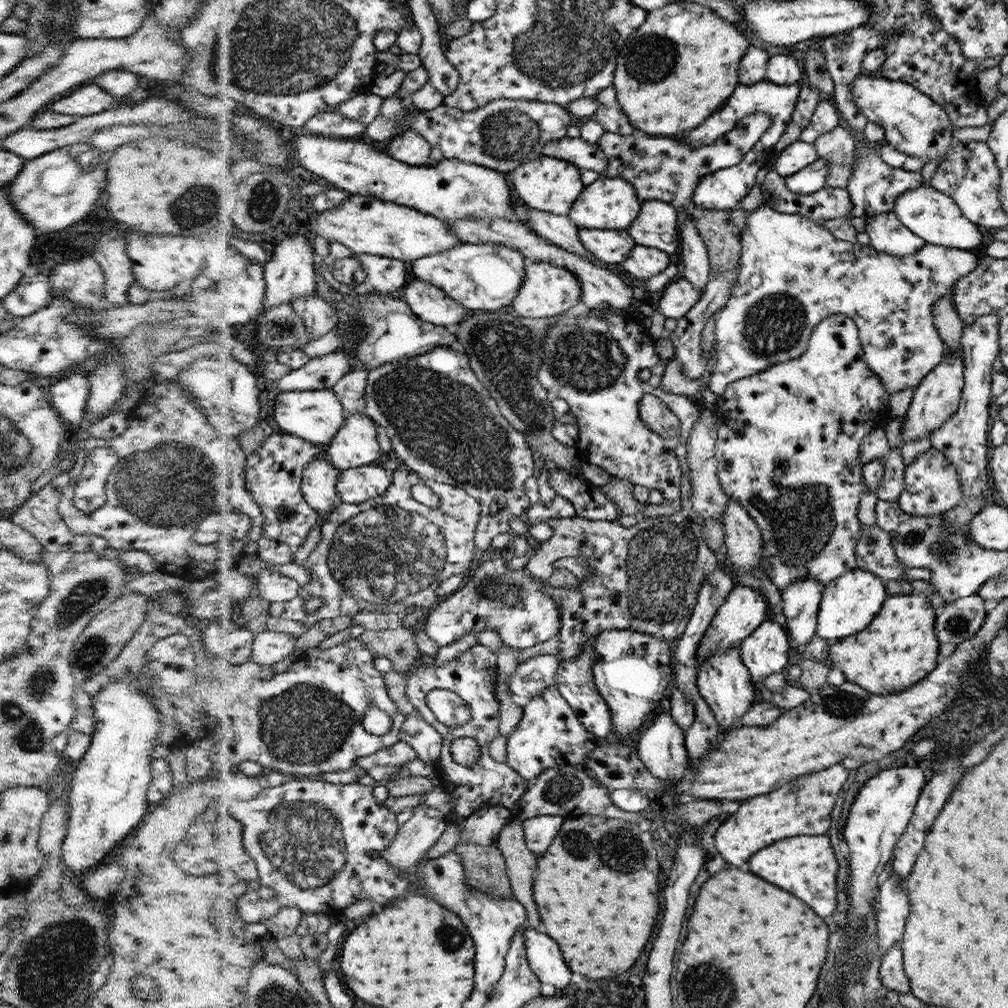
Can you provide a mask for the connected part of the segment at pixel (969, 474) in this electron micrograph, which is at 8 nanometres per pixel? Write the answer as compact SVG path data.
M986 313L976 322L966 325L960 341L963 355L963 395L959 403L959 411L944 422L930 435L931 446L940 449L954 463L960 479L960 492L963 496L985 498L987 506L992 504L990 483L986 472L986 456L988 456L988 420L994 407L990 404L993 364L999 355L998 315Z

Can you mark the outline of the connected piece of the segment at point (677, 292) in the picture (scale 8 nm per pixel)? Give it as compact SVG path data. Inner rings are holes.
M679 279L676 282L670 282L668 287L662 290L657 304L658 310L666 318L682 319L700 302L701 296L702 294L696 290L696 286L691 281Z

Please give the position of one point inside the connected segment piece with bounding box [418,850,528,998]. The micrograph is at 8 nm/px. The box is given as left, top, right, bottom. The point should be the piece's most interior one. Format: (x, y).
(493, 921)

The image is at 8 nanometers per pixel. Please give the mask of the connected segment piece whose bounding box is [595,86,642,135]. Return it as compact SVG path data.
M614 86L600 91L595 96L598 102L596 109L596 121L598 121L606 131L618 133L621 135L640 135L642 134L638 128L632 126L632 122L628 120L628 116L622 112L616 98L616 88Z

